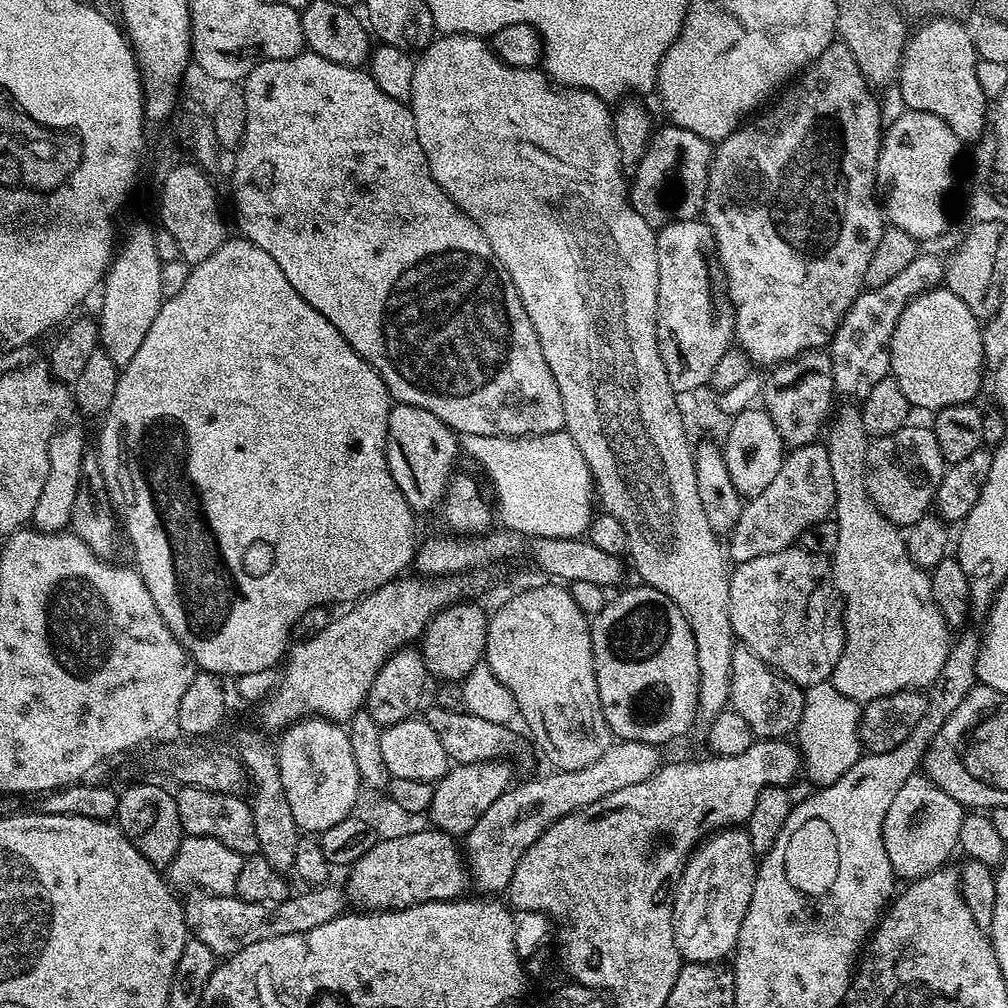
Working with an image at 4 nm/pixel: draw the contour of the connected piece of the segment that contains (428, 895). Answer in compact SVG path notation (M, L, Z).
M408 832L405 836L392 836L389 840L377 839L376 845L354 865L349 867L348 884L345 887L345 897L360 912L387 912L401 908L413 908L416 904L429 902L451 902L461 895L466 888L466 860L456 849L457 841L447 836L445 832Z

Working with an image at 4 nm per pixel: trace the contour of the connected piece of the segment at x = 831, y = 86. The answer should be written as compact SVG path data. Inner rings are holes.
M833 42L813 64L808 65L796 82L797 84L769 112L762 113L757 120L749 119L741 123L735 132L731 132L725 140L719 141L718 147L712 153L712 162L708 165L708 188L704 193L702 220L707 231L708 228L712 231L712 240L716 243L716 256L720 259L720 268L724 271L724 284L728 287L728 300L732 303L733 314L736 315L735 343L753 365L784 364L803 352L823 349L831 341L842 318L865 287L866 268L886 227L886 216L878 203L876 182L876 163L880 157L882 139L880 102L875 95L872 97L873 89L861 74L858 62L854 62L854 54L850 54L844 43Z

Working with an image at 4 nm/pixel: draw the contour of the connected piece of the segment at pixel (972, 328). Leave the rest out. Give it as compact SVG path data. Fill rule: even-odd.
M947 287L934 288L910 301L894 330L891 350L891 375L913 409L939 410L977 399L986 369L982 324Z

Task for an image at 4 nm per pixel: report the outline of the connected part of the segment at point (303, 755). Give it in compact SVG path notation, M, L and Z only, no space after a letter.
M305 718L283 729L281 736L284 737L280 740L280 748L278 744L278 759L282 786L286 794L286 802L290 802L290 810L296 819L297 828L308 834L319 834L353 815L355 808L352 807L356 804L356 795L360 792L362 781L354 762L354 754L350 750L347 731L339 723L331 720Z

